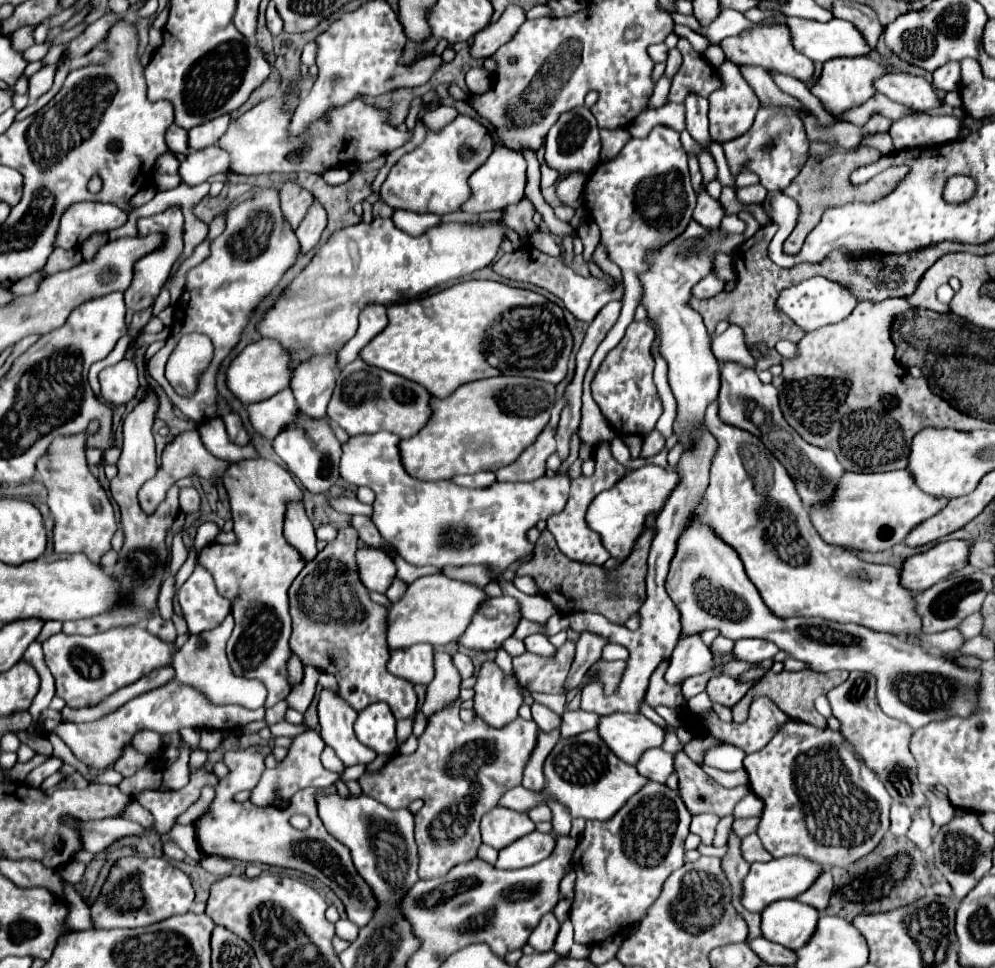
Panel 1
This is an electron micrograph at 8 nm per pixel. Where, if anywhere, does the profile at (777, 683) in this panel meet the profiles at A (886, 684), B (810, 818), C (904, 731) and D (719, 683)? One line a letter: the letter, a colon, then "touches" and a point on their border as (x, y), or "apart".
A: touches (827, 672)
B: touches (808, 722)
C: touches (840, 684)
D: touches (743, 695)

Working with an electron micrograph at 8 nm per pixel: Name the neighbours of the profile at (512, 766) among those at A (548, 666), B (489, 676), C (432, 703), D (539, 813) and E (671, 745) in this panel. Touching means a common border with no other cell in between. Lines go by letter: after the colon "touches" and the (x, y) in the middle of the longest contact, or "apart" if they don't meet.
A: apart
B: touches (491, 724)
C: touches (442, 710)
D: apart
E: apart

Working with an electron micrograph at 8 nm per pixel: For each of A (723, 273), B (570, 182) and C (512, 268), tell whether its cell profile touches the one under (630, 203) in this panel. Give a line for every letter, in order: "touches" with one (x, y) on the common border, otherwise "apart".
A: apart
B: touches (582, 190)
C: touches (617, 266)

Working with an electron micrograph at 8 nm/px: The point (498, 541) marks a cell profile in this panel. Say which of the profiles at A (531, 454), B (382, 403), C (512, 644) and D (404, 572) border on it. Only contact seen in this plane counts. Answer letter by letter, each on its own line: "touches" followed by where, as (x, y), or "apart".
A: touches (520, 481)
B: touches (378, 432)
C: apart
D: touches (415, 565)

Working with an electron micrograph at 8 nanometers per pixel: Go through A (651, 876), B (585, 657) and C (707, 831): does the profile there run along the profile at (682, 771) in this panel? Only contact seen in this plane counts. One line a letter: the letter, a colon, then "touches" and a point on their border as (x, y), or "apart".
A: touches (683, 803)
B: apart
C: touches (708, 812)

